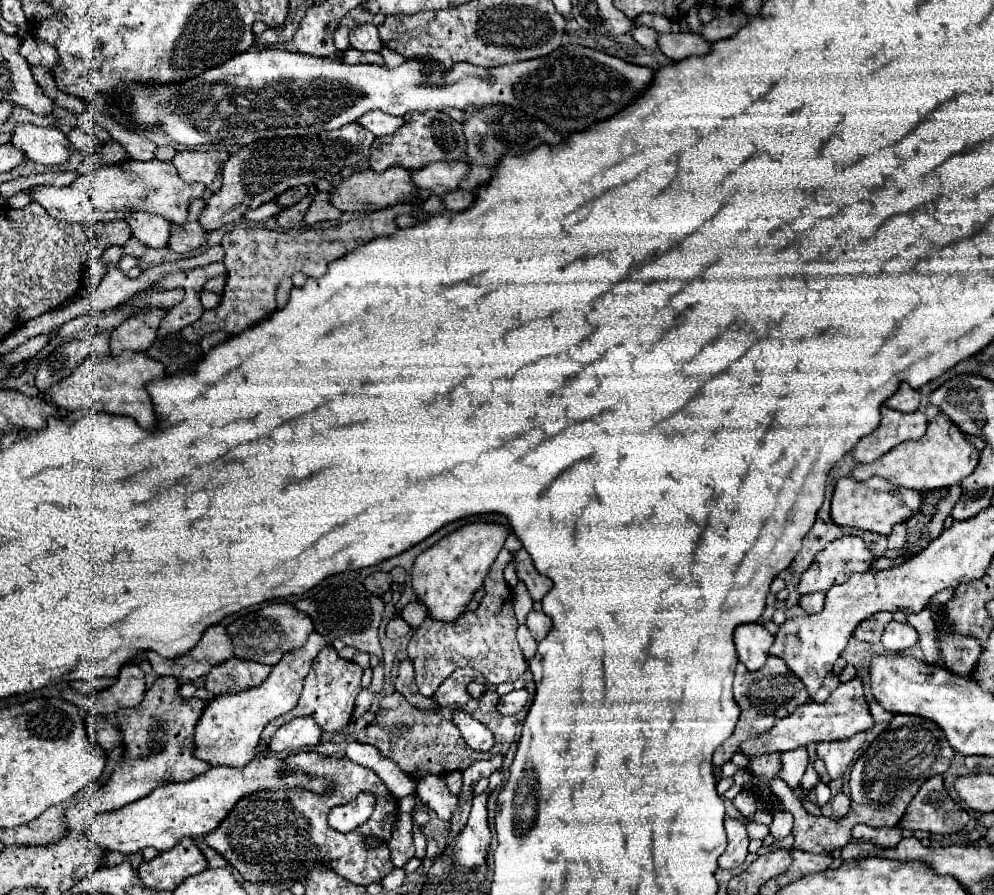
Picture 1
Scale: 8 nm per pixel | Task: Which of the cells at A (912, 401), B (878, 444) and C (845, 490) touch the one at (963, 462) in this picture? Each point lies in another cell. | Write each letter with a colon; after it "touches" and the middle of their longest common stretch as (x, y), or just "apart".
A: apart
B: touches (896, 446)
C: touches (886, 480)

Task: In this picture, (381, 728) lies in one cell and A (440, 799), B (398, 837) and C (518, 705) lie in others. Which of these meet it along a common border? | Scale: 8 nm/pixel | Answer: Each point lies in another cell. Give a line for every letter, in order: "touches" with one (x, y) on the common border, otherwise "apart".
A: touches (429, 774)
B: apart
C: touches (501, 712)

